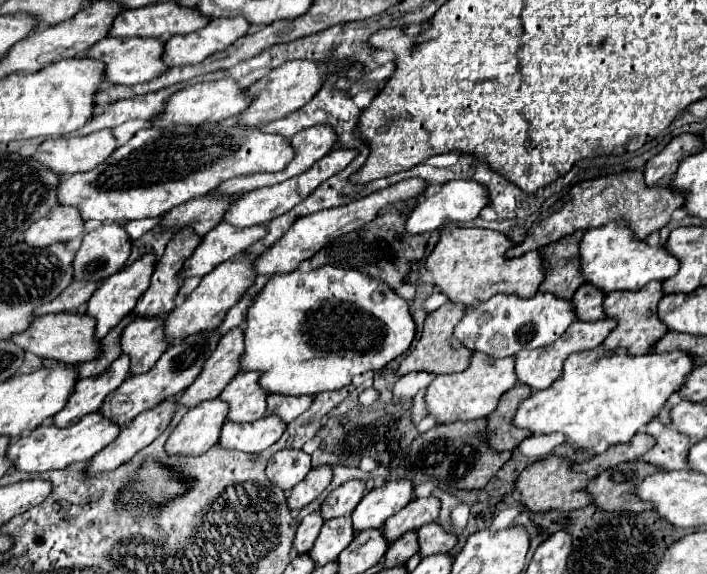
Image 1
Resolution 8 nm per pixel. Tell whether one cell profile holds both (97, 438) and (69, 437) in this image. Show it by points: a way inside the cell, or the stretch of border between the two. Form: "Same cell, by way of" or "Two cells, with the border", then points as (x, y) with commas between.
Same cell, by way of (83, 438)

